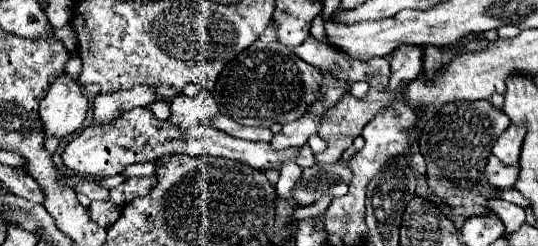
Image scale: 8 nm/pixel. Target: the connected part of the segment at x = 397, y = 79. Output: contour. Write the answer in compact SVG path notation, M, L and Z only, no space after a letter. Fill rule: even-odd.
M399 45L389 59L391 59L389 89L403 89L409 81L423 73L423 47L419 45Z

